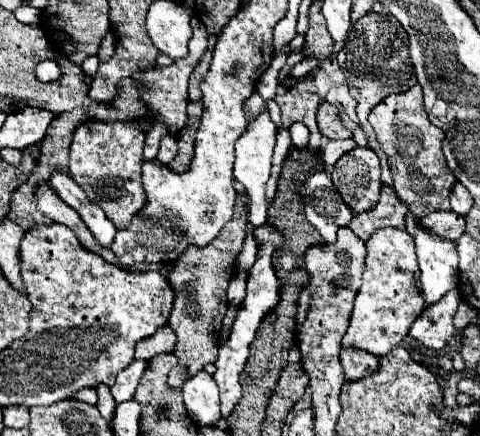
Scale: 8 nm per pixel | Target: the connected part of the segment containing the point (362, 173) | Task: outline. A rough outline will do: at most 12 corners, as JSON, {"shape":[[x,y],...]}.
{"shape":[[371,147],[347,151],[331,167],[335,189],[359,213],[381,193]]}

